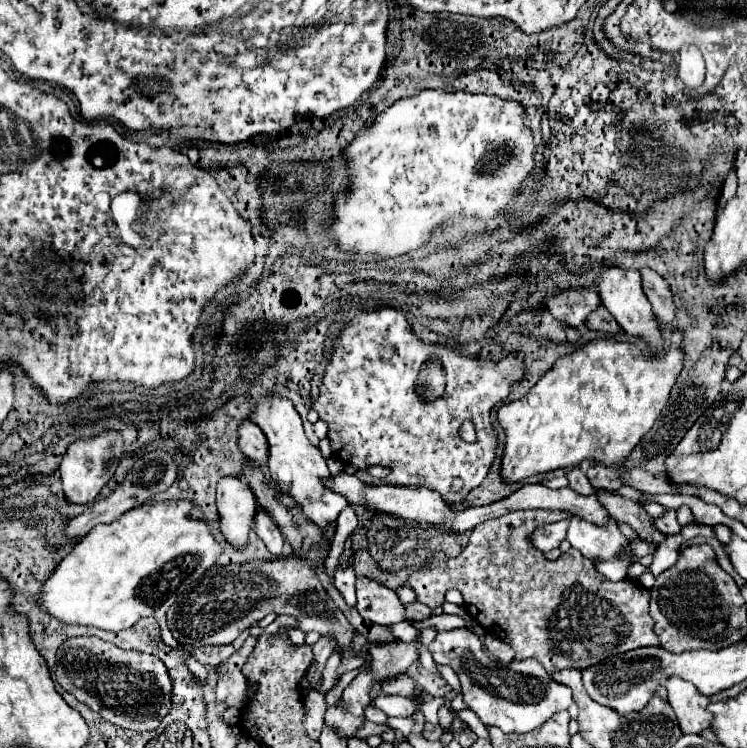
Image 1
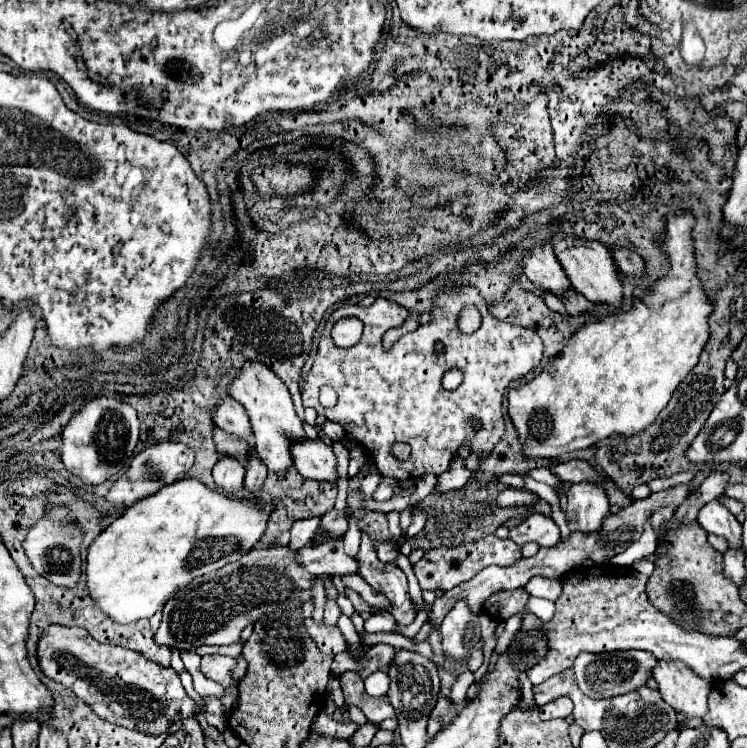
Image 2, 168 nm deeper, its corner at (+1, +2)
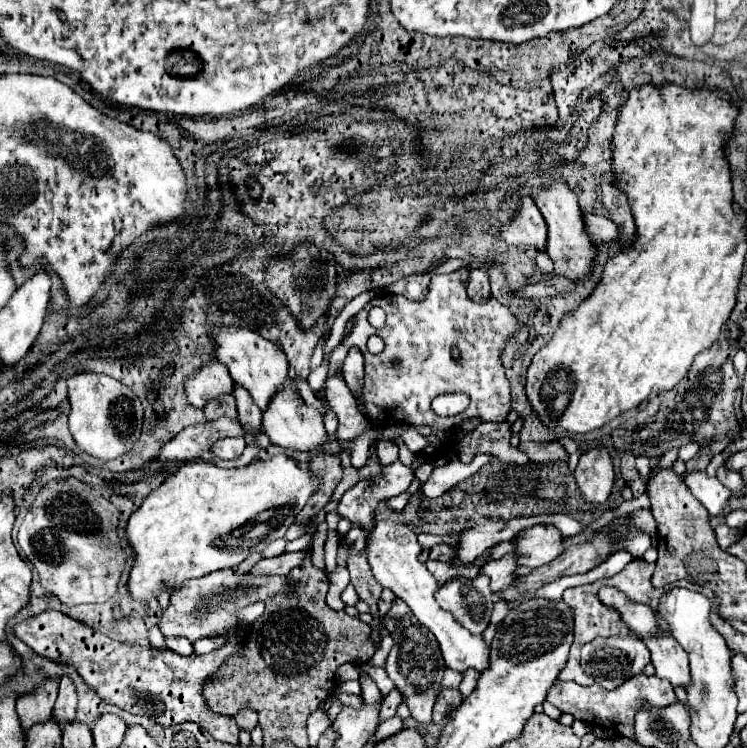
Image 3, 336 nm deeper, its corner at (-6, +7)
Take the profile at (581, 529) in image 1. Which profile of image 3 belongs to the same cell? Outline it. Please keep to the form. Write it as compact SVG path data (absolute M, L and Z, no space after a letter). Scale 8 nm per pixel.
M591 449L581 455L579 465L575 469L575 481L583 501L591 507L605 505L613 489L613 465L611 457L605 449Z

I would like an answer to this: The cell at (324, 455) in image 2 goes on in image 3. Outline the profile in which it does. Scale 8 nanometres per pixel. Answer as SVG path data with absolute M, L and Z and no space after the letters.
M289 379L285 383L285 391L279 391L273 397L273 403L269 403L269 409L263 413L263 431L269 435L269 439L285 449L301 451L301 453L313 453L323 451L323 445L329 443L329 433L325 431L323 417L309 405L305 405L297 395L291 393Z

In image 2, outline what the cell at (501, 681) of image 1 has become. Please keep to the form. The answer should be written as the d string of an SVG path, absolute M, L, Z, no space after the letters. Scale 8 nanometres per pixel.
M458 600L458 604L454 604L454 608L442 620L440 634L446 658L466 658L472 644L480 642L478 614L470 612L470 606L464 600Z

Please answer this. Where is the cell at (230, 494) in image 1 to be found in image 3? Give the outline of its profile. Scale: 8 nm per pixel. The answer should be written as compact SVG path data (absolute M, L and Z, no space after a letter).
M237 437L237 439L223 439L223 441L217 441L213 447L211 447L211 453L217 455L219 459L225 459L225 461L231 461L235 457L239 457L245 449L245 439L243 437Z

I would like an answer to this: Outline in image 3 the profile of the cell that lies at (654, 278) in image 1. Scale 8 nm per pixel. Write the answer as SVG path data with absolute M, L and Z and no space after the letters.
M585 213L585 225L587 225L587 233L591 235L593 241L603 241L603 243L621 243L621 229L605 219L605 217L599 217L599 215L593 215L593 213Z

